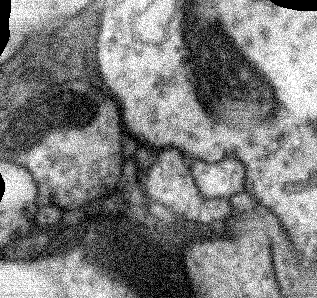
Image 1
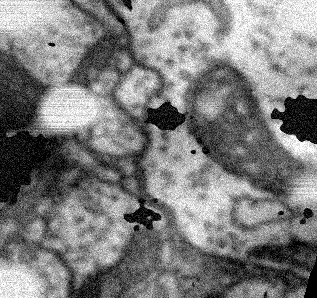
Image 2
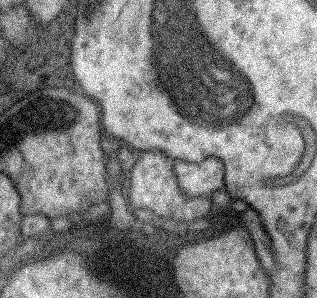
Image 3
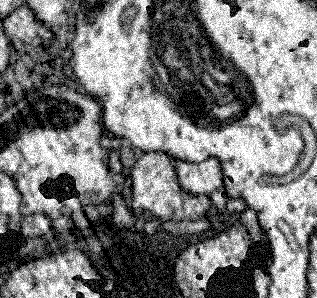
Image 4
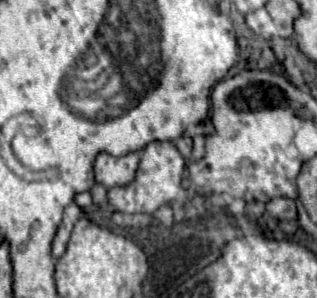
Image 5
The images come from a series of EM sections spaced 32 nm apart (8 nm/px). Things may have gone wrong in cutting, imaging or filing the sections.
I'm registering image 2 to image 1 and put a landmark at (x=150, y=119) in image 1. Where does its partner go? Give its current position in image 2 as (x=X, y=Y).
(x=163, y=176)

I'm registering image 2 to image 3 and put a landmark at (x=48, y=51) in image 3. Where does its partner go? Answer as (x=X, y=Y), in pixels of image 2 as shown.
(x=203, y=276)

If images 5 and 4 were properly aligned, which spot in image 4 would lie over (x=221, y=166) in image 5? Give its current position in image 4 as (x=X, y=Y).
(x=95, y=178)

